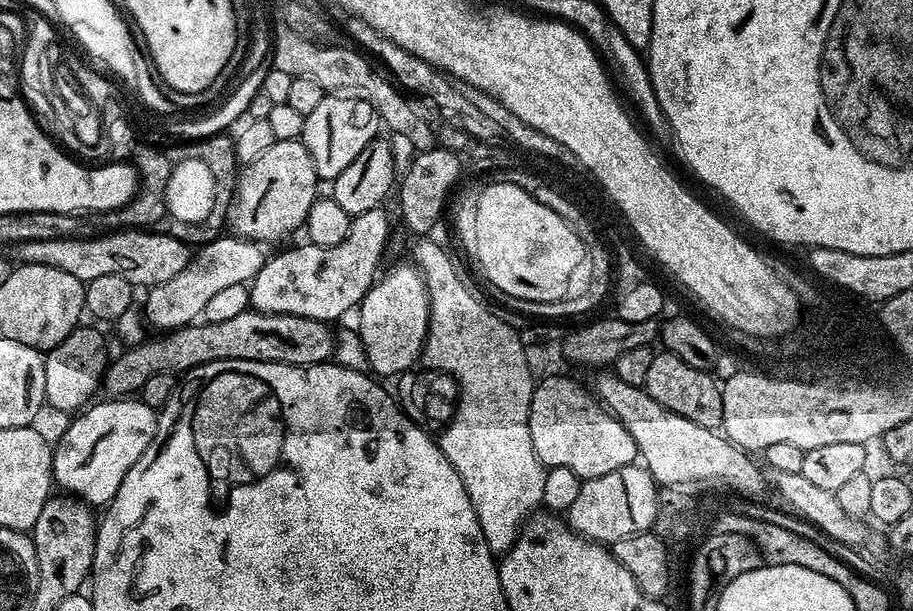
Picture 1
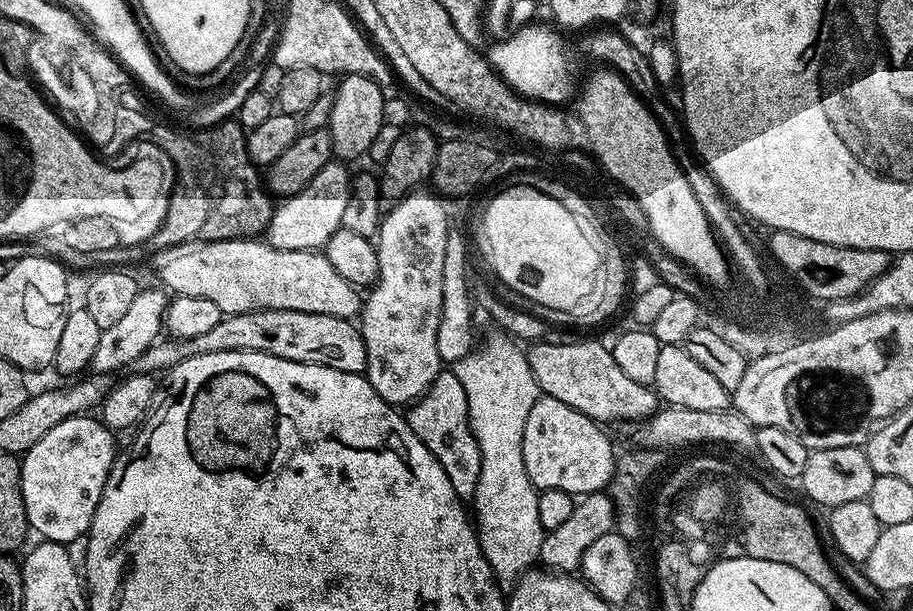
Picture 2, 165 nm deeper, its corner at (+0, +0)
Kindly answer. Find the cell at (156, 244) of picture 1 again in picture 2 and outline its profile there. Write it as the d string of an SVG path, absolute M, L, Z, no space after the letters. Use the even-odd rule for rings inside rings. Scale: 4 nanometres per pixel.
M195 238L157 251L152 257L159 283L169 293L206 298L224 316L258 310L302 310L352 320L362 311L362 296L356 285L346 282L320 250L282 250L260 238Z

